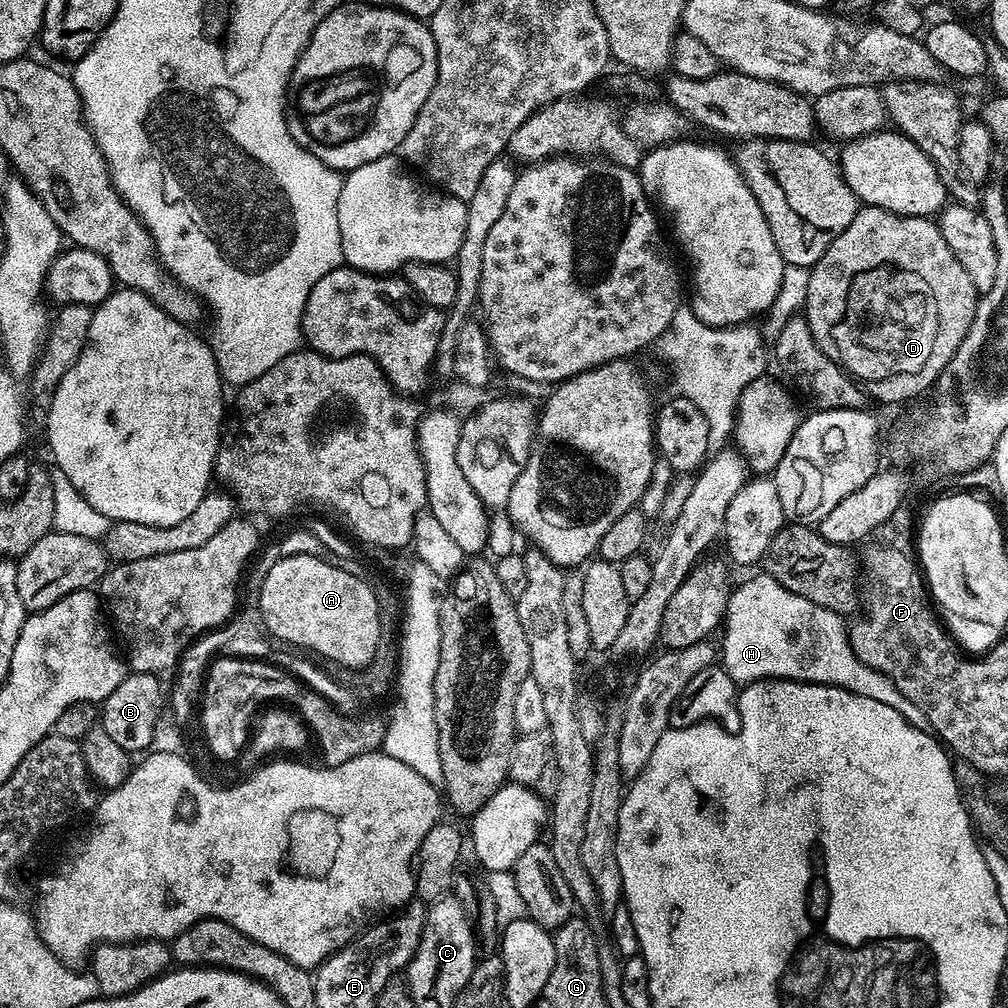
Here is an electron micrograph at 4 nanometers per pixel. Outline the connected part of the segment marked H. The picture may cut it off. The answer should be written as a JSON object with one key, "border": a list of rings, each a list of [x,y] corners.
{"border":[[[759,575],[760,576],[750,577],[741,588],[740,585],[733,587],[732,596],[728,600],[728,611],[724,613],[724,623],[722,625],[722,633],[724,632],[722,666],[730,674],[730,678],[737,684],[737,686],[747,686],[754,682],[758,682],[759,680],[801,680],[804,684],[829,684],[835,688],[845,688],[854,694],[862,694],[862,698],[874,698],[874,702],[883,702],[885,706],[894,706],[894,710],[898,710],[898,714],[902,714],[902,718],[906,718],[914,727],[922,729],[928,728],[926,714],[922,714],[922,710],[918,710],[918,706],[914,706],[914,702],[910,702],[910,698],[906,698],[906,694],[902,694],[902,690],[898,690],[898,686],[894,686],[894,682],[890,682],[890,678],[886,678],[886,674],[882,674],[878,670],[866,666],[856,657],[854,650],[848,641],[848,630],[845,617],[841,615],[841,613],[831,612],[829,608],[818,606],[814,602],[810,602],[806,598],[802,598],[790,590],[786,590],[786,586],[782,586],[770,575]]]}

